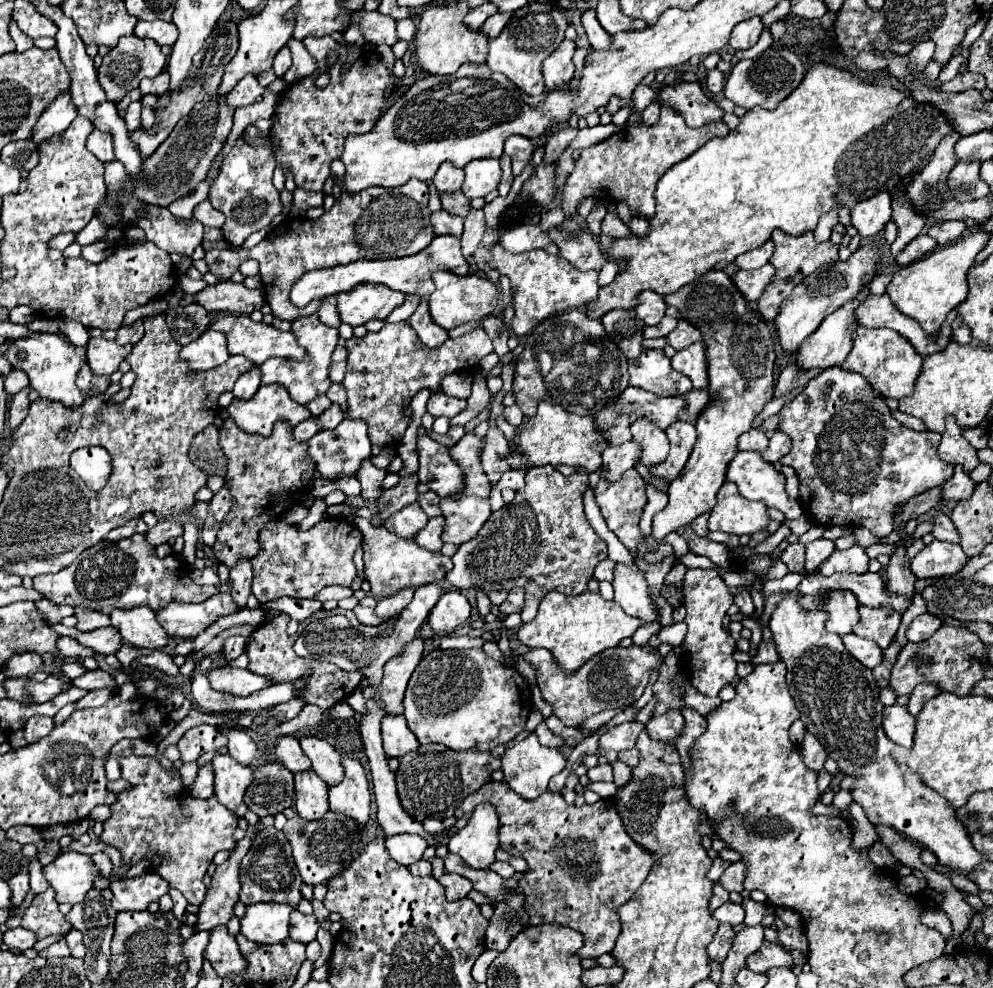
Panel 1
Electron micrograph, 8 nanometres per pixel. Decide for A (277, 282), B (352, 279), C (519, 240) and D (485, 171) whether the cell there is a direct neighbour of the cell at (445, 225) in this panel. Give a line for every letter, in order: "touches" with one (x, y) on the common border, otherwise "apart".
A: touches (432, 225)
B: touches (448, 234)
C: apart
D: apart

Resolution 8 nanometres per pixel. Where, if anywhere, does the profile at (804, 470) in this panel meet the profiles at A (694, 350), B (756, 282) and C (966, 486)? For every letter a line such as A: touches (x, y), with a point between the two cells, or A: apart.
A: apart
B: apart
C: touches (950, 477)

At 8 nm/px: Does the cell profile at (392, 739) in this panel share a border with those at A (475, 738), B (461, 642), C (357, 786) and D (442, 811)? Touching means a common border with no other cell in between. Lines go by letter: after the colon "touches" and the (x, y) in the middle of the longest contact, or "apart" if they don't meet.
A: touches (410, 729)
B: apart
C: apart
D: touches (410, 750)

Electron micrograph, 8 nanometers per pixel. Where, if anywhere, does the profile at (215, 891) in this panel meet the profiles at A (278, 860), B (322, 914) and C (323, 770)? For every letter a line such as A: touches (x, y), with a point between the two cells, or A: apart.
A: touches (239, 864)
B: apart
C: apart

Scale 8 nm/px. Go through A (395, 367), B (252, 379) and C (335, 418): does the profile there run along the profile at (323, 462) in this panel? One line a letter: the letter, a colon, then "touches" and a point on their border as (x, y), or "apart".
A: touches (366, 426)
B: apart
C: touches (334, 427)

